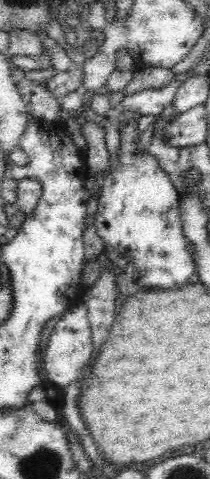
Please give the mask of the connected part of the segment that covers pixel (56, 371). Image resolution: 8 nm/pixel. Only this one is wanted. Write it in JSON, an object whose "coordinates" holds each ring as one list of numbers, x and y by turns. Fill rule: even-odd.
{"coordinates":[[84,304,70,307,61,315,60,320,55,324,50,333,43,354,44,369,48,372,46,378,60,391,61,388,68,386,82,376,81,371,88,364,92,352,93,342,87,308]]}

